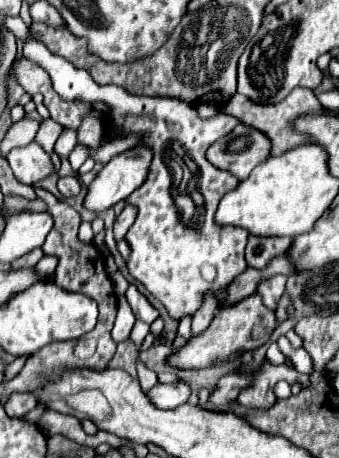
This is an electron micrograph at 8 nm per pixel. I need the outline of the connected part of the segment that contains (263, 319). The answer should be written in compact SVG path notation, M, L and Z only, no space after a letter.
M253 294L253 296L237 302L235 306L219 310L203 334L193 336L179 350L175 350L167 356L167 364L175 370L199 370L199 368L213 366L213 364L225 362L229 356L263 346L265 342L269 342L269 336L275 328L277 328L277 322L275 322L273 310L265 308L259 294Z

